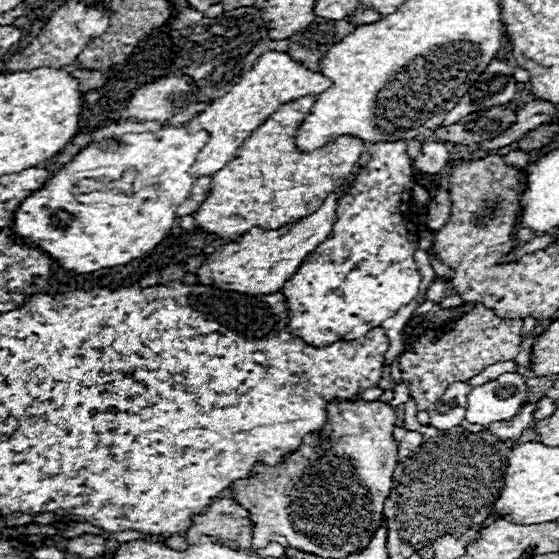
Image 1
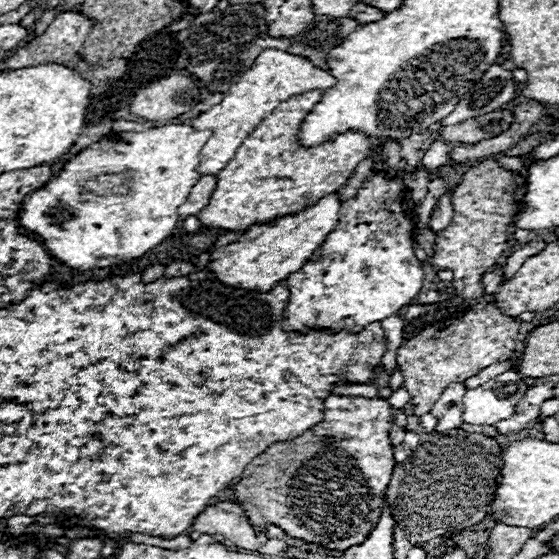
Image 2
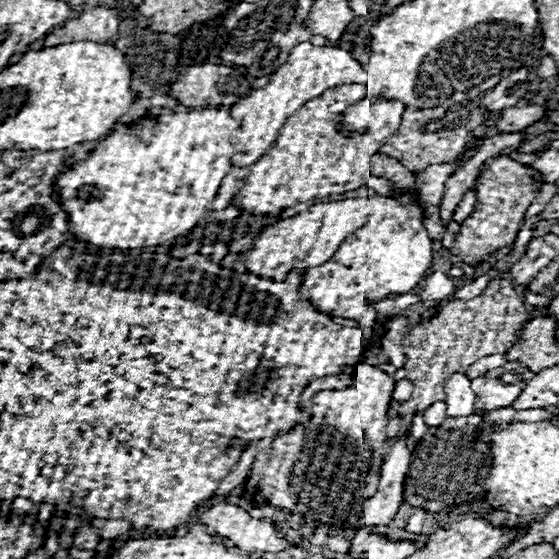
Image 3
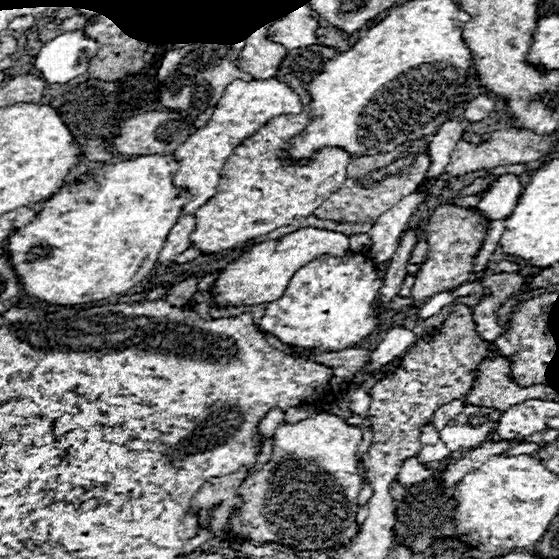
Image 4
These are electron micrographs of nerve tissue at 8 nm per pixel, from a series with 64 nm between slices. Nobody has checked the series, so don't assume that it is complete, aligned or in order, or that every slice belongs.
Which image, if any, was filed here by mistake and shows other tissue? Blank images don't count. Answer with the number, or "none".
none

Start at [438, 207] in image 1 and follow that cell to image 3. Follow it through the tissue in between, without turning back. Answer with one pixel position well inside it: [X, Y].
[466, 208]

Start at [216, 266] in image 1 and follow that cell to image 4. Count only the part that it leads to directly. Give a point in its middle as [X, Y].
[260, 277]

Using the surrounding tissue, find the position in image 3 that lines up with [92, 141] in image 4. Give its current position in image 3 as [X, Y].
[155, 85]

